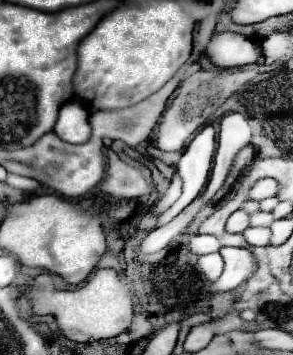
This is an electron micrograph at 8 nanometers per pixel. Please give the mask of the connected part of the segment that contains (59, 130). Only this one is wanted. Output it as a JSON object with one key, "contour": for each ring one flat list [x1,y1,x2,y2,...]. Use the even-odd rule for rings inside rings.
{"contour":[[68,101,60,109,60,117,54,125,54,133,72,144,86,143,92,135,92,127,88,122,89,112,78,101],[75,102,75,103,72,103]]}

